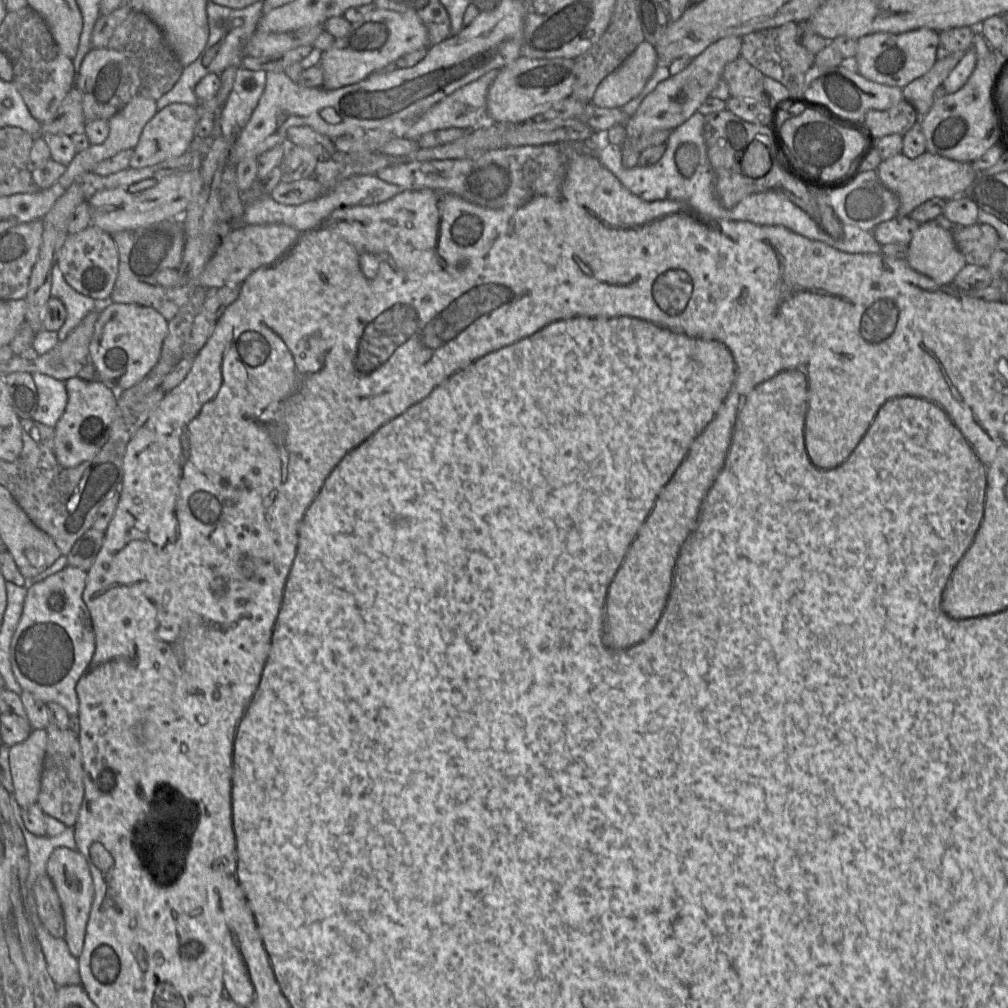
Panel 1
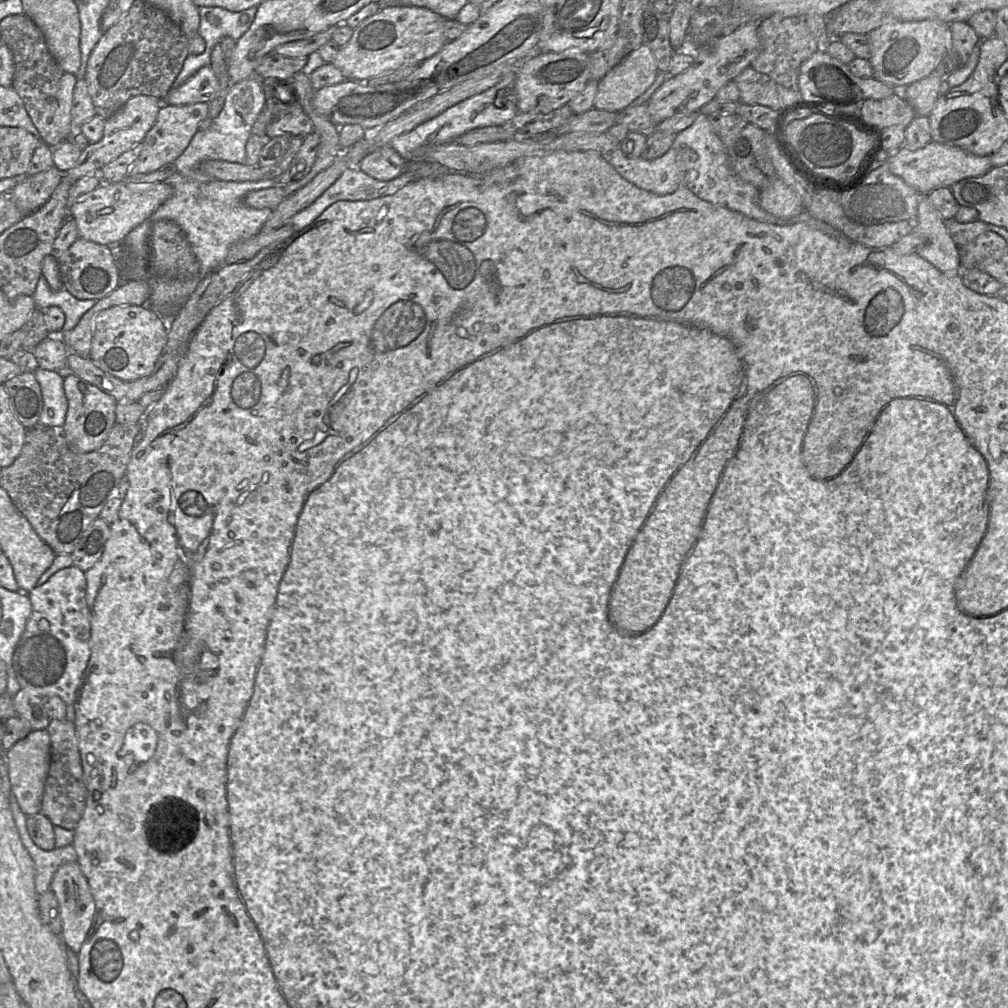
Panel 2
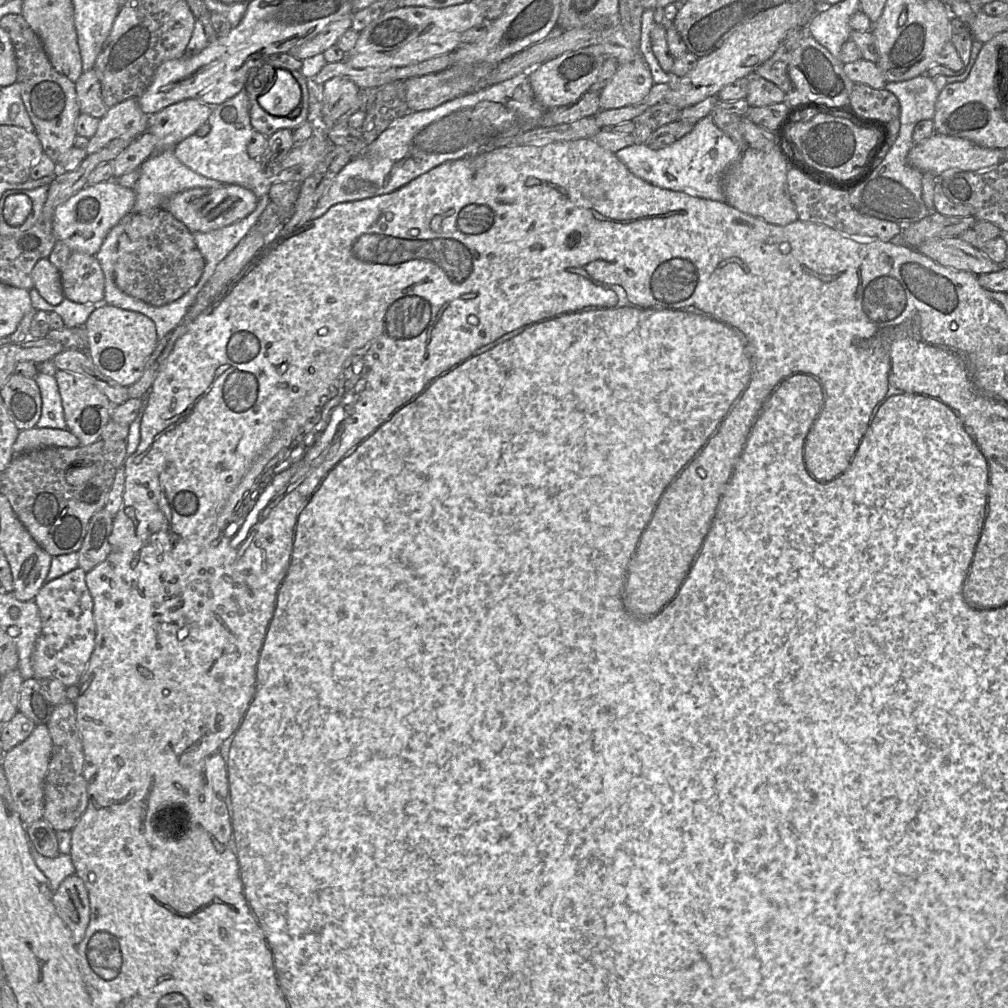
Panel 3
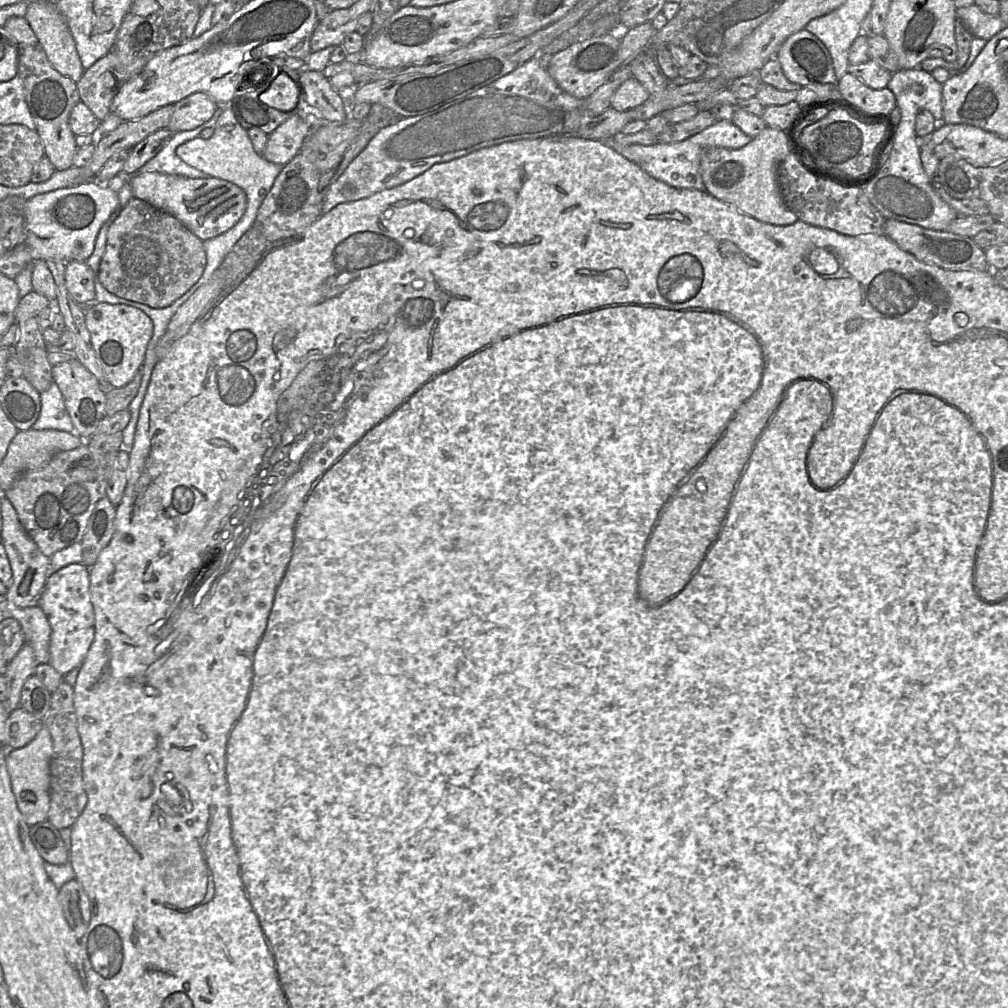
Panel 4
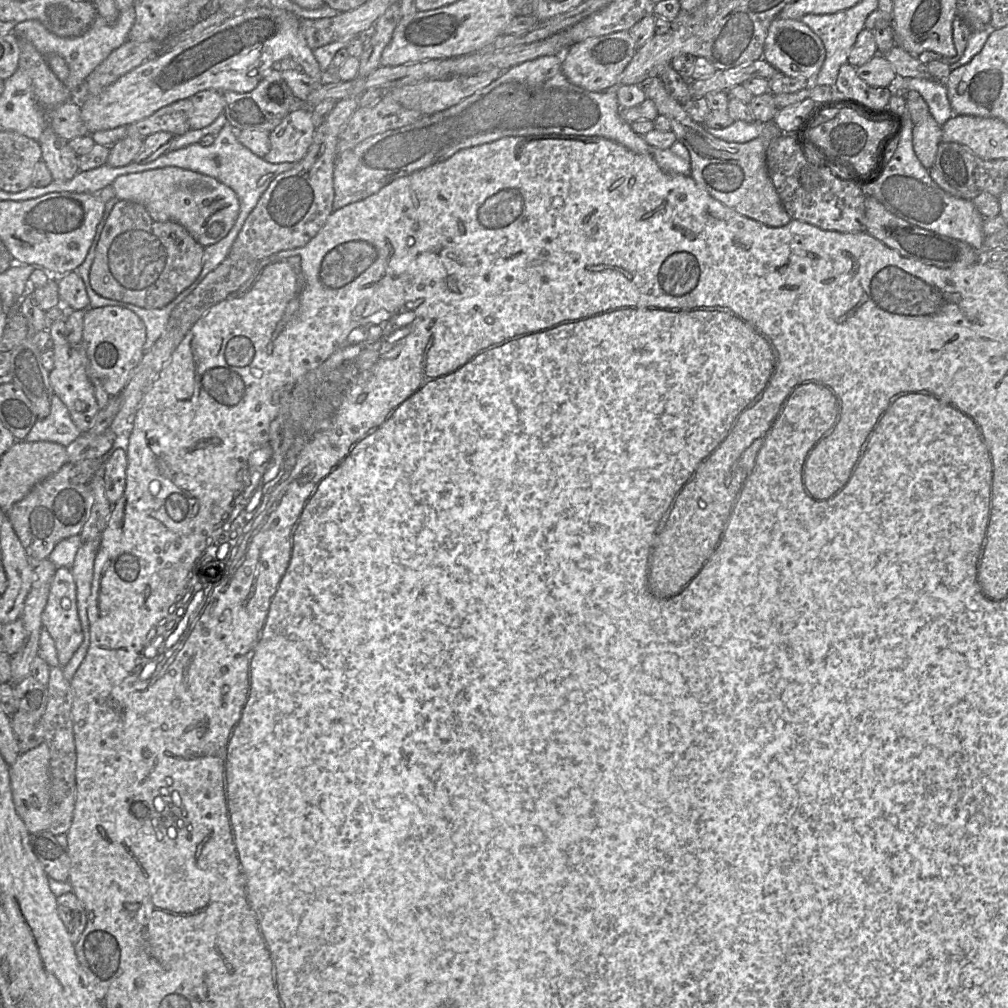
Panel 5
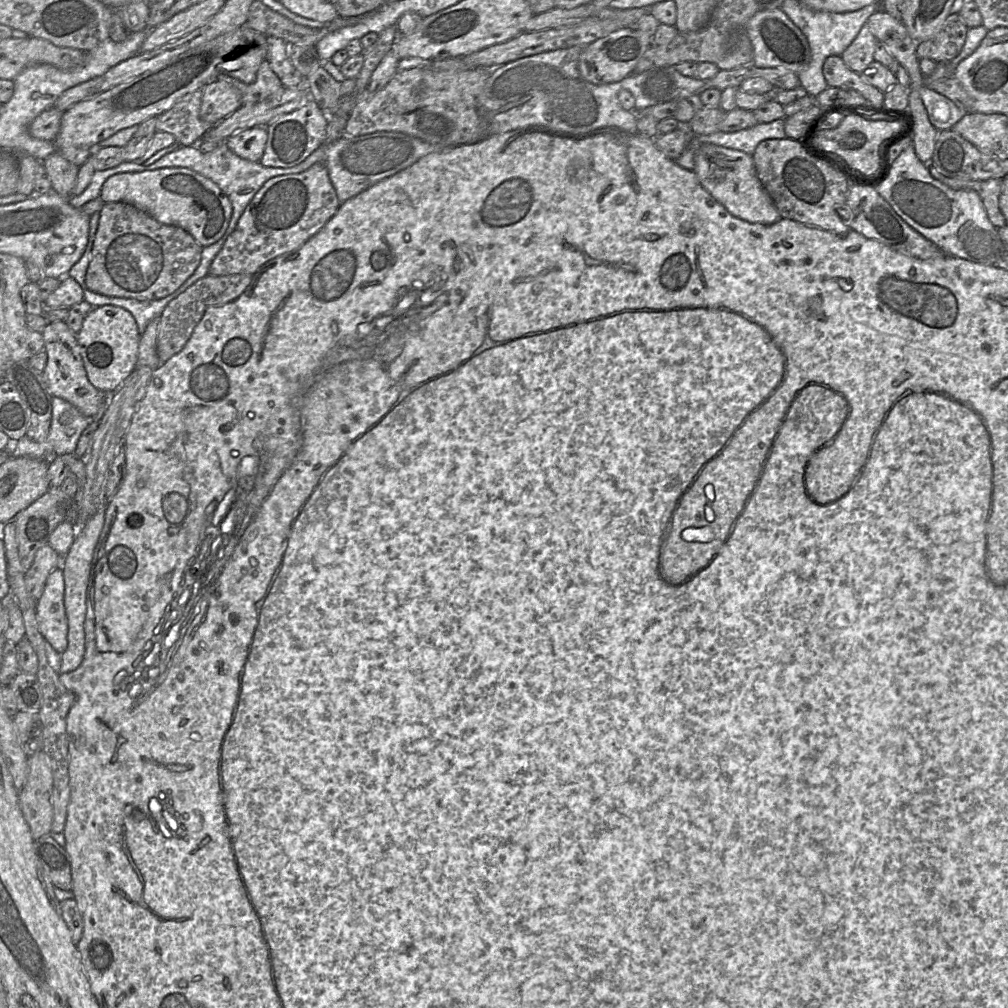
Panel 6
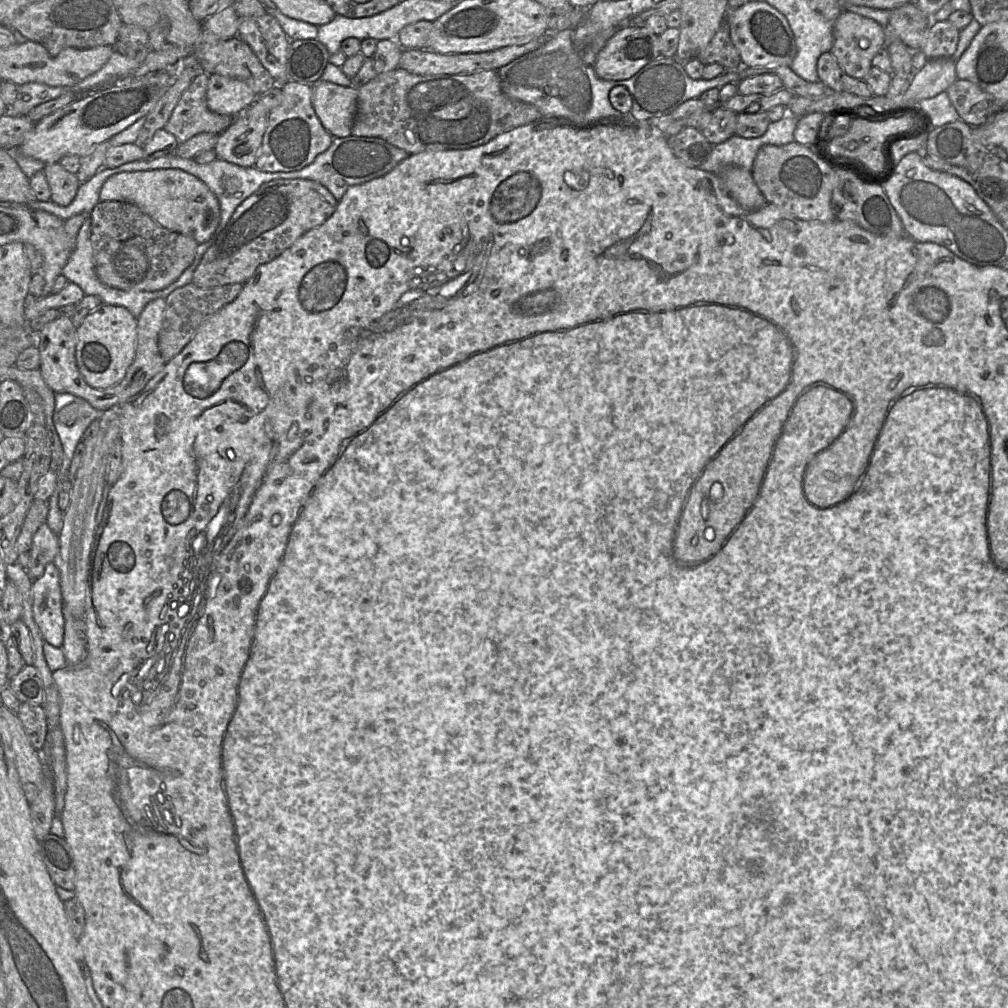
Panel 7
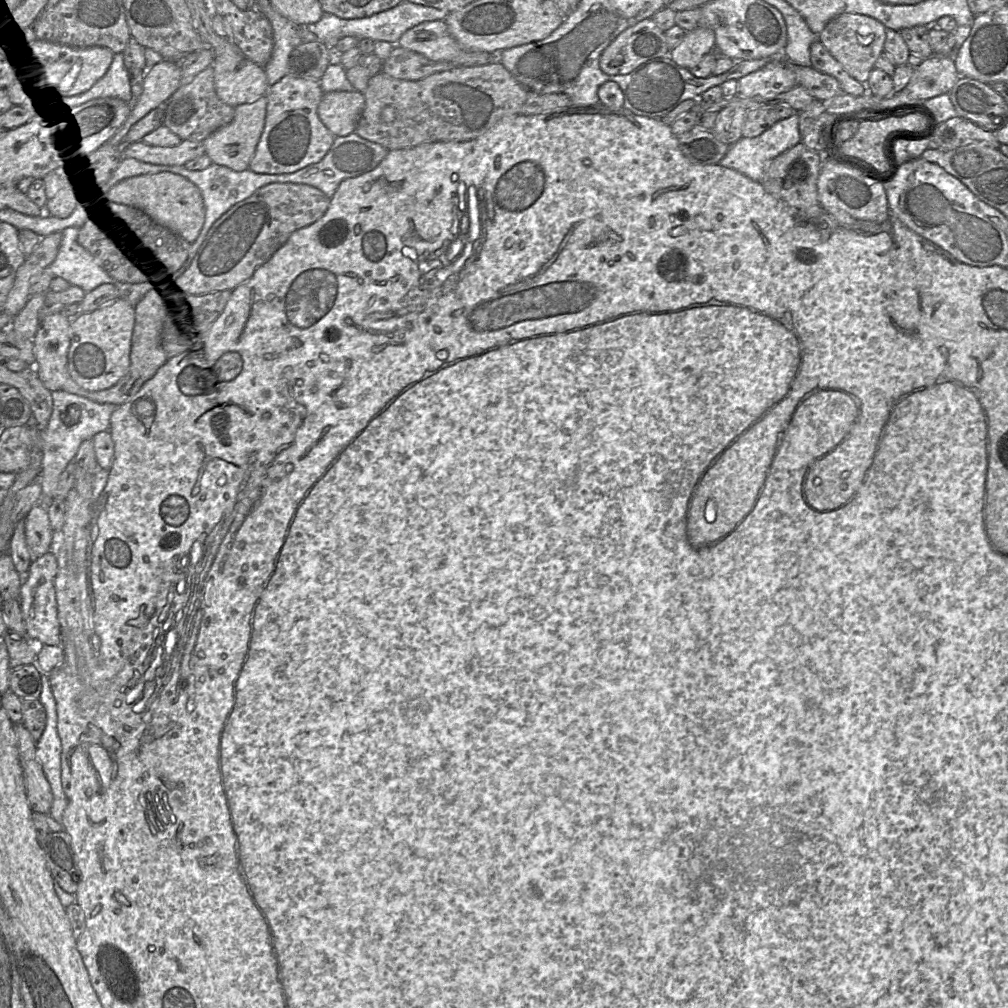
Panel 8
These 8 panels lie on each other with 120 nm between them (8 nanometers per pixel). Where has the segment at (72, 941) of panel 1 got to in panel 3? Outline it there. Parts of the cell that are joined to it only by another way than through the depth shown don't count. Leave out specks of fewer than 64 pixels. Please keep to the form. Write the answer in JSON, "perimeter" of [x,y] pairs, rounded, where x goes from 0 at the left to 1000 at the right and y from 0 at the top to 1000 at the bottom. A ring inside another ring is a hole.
{"perimeter":[[[75,867],[65,870],[53,885],[52,894],[57,907],[70,924],[74,937],[83,931],[89,914],[87,884]]]}

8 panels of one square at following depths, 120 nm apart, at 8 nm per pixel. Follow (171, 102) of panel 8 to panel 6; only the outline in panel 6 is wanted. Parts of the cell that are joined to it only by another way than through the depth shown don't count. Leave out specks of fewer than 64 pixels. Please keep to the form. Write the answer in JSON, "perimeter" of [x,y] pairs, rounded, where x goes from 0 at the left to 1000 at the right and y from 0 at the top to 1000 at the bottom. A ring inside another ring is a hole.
{"perimeter":[[[201,87],[185,93],[171,107],[155,116],[155,130],[173,134],[180,145],[190,145],[211,124],[199,118]]]}

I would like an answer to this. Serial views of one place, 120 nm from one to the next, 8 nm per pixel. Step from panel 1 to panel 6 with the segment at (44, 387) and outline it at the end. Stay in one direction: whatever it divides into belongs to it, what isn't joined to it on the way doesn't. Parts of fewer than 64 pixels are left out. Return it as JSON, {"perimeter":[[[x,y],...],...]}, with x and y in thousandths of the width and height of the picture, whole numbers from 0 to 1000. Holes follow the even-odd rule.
{"perimeter":[[[54,393],[47,436],[36,438],[24,432],[15,438],[11,452],[45,455],[50,460],[58,451],[73,450],[77,437],[90,417],[92,415],[83,413],[66,397]]]}

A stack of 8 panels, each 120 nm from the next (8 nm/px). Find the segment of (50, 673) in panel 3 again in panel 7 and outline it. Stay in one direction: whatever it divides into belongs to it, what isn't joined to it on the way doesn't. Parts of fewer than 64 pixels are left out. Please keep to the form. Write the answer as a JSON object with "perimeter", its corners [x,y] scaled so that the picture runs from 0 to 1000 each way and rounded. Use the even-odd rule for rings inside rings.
{"perimeter":[[[49,559],[43,570],[32,579],[33,610],[44,636],[57,643],[63,638],[64,613],[63,610],[63,594],[60,582],[60,569],[58,563]]]}

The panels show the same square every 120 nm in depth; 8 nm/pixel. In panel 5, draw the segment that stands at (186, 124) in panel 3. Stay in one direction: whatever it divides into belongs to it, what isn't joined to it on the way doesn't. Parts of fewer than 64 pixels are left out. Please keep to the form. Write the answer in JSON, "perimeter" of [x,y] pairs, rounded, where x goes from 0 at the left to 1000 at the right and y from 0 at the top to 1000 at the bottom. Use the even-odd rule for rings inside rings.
{"perimeter":[[[205,88],[188,96],[190,100],[188,125],[200,128],[210,123],[222,111],[224,100],[220,91]]]}

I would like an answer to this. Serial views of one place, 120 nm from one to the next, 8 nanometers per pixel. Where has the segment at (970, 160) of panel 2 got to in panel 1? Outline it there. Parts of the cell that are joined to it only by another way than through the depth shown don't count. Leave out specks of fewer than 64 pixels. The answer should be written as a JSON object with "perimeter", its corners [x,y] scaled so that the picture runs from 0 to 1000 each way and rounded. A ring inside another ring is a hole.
{"perimeter":[[[921,150],[908,158],[902,158],[893,152],[875,159],[870,172],[874,181],[891,194],[892,215],[902,214],[909,205],[925,196],[943,198],[956,193],[956,189],[971,174],[964,162],[943,159]]]}

